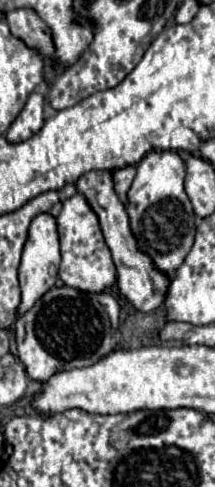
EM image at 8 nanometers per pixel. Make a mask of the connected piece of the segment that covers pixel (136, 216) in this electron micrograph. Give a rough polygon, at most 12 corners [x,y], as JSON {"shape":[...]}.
{"shape":[[148,152],[128,190],[138,246],[176,272],[196,236],[186,164]]}

